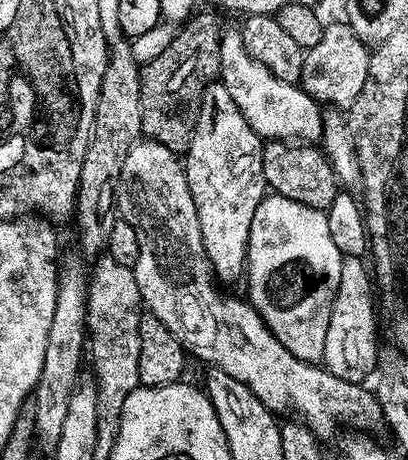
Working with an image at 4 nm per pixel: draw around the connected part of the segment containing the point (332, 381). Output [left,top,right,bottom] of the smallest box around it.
[116,138,383,441]

